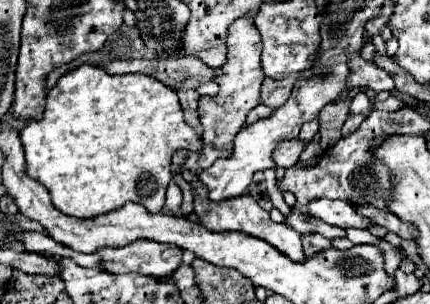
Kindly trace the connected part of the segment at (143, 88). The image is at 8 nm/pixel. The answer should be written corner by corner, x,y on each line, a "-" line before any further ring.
82,64
64,74
48,92
42,120
30,120
20,134
26,150
26,172
50,192
54,206
76,218
96,218
122,208
126,202
142,204
148,212
160,212
170,184
170,164
178,150
200,152
204,143
192,126
184,122
184,112
172,88
146,74
110,76
104,70

